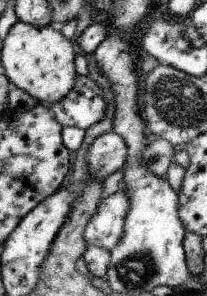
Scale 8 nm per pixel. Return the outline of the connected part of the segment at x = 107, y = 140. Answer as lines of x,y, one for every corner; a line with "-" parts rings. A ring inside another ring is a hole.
107,131
99,135
89,146
86,156
88,164
99,180
122,170
128,155
126,142
116,132

